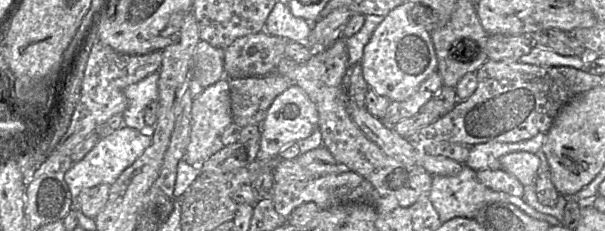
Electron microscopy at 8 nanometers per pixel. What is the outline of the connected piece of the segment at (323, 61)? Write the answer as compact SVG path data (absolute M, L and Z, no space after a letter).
M338 39L323 51L314 51L307 62L298 63L284 56L275 68L275 73L287 78L291 84L300 87L315 104L322 134L322 145L334 158L368 180L382 197L393 197L401 207L409 207L420 197L429 195L433 175L421 166L405 165L389 156L369 140L351 119L346 106L347 94L343 79L349 72L346 39Z

